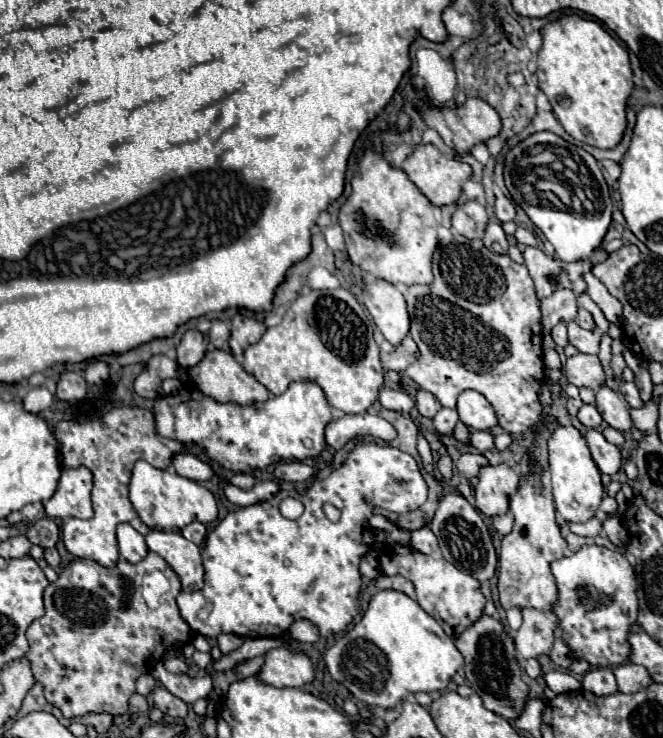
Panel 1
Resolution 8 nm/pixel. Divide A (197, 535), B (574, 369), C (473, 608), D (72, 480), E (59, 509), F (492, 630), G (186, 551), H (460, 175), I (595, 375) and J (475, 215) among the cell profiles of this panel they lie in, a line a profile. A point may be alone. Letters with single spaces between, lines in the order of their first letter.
A
B I
C
D E
F
G
H
J

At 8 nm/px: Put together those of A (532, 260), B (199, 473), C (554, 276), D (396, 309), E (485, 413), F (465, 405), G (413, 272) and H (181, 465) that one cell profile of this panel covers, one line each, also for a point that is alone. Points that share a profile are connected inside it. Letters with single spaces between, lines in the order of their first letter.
A C
B H
D
E F
G

